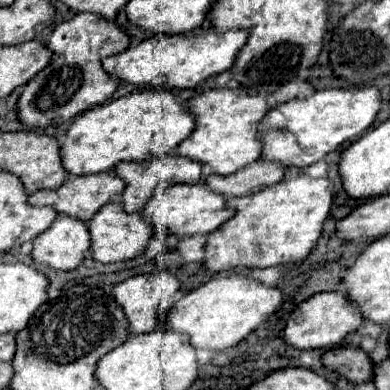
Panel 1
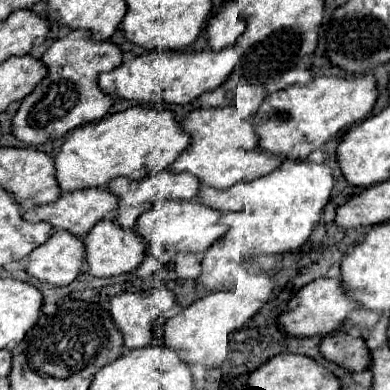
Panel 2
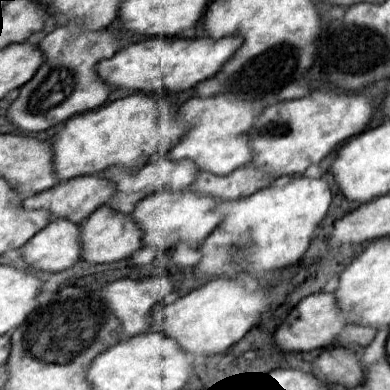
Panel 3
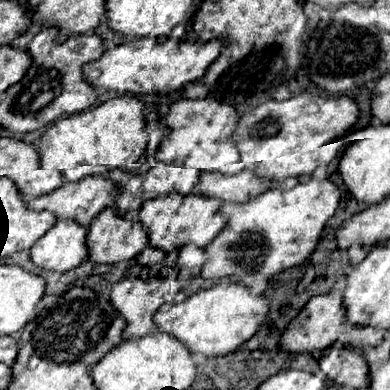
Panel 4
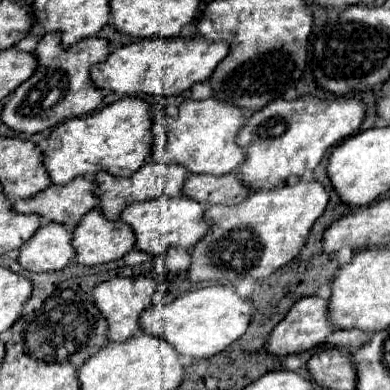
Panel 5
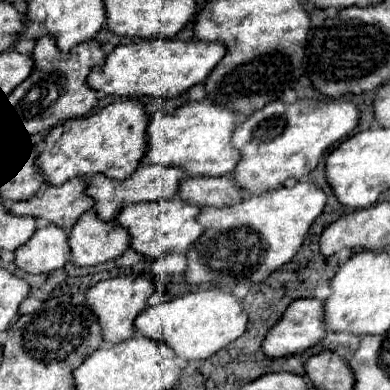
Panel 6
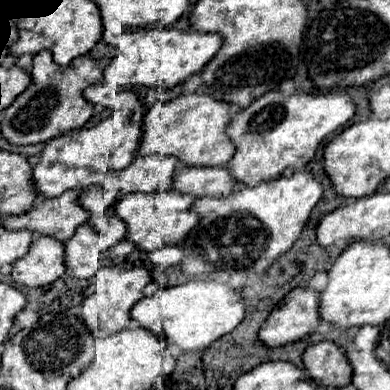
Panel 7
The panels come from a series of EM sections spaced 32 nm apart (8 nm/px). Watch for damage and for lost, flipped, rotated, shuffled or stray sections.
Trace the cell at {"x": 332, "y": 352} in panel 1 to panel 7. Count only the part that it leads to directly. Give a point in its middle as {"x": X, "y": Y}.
{"x": 326, "y": 364}

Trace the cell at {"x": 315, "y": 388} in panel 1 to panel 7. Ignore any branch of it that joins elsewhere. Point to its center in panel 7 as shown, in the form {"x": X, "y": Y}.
{"x": 276, "y": 389}

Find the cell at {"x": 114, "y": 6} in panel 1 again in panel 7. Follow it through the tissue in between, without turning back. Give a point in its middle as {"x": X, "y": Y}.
{"x": 69, "y": 26}

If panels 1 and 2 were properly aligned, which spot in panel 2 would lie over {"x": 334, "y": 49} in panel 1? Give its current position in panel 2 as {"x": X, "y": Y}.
{"x": 335, "y": 35}

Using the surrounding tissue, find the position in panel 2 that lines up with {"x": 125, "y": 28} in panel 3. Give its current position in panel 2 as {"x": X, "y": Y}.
{"x": 124, "y": 42}

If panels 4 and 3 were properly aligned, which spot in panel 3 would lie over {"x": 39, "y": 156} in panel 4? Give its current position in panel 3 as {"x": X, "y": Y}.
{"x": 49, "y": 156}

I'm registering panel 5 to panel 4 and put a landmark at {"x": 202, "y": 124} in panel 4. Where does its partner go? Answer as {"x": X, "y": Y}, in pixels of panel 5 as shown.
{"x": 212, "y": 124}

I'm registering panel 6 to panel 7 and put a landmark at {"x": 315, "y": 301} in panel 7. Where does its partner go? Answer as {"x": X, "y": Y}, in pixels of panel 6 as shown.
{"x": 315, "y": 312}

